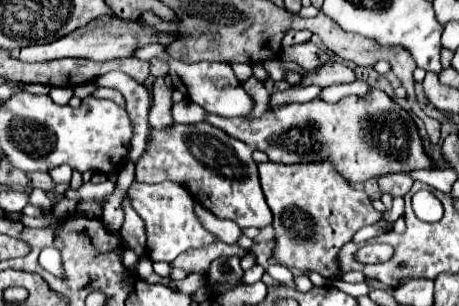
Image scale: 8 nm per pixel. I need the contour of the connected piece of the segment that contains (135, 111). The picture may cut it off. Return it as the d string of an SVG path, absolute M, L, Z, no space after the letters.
M110 71L102 75L100 79L94 81L98 87L112 87L118 89L128 105L128 113L134 125L134 141L128 153L128 159L136 163L146 147L148 147L148 135L150 135L150 123L148 123L148 113L150 113L150 93L144 85L136 83L132 77L128 77L122 71Z

